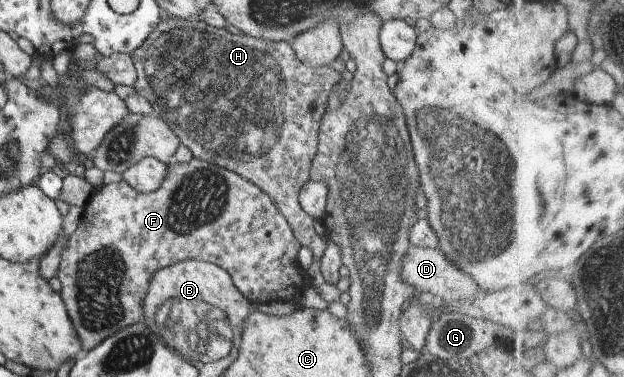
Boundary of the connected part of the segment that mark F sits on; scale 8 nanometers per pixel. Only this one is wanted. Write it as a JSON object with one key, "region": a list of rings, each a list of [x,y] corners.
{"region":[[[193,157],[180,164],[168,163],[160,187],[152,193],[140,194],[124,180],[102,183],[94,189],[82,208],[76,229],[60,252],[55,277],[60,281],[60,299],[68,319],[80,340],[82,352],[86,352],[116,330],[140,322],[144,317],[142,300],[148,293],[152,275],[186,259],[214,263],[226,269],[240,295],[255,306],[270,301],[295,300],[308,280],[296,262],[300,246],[286,218],[254,183]]]}

